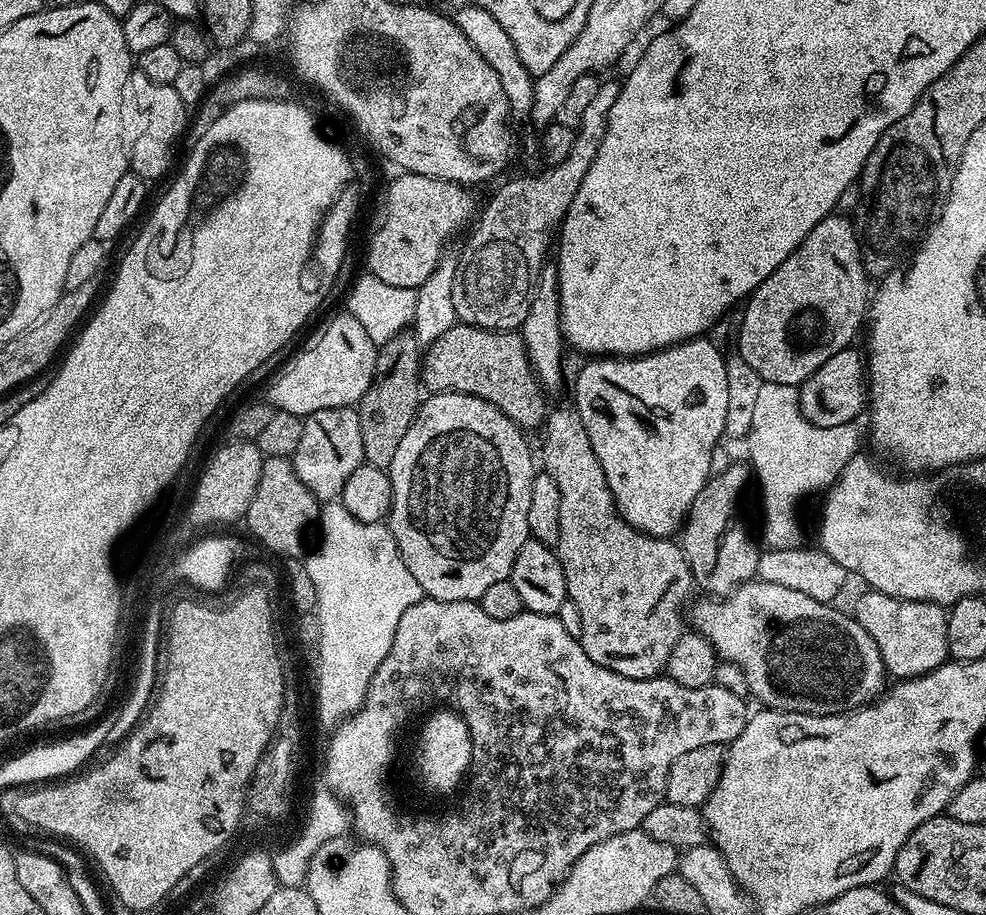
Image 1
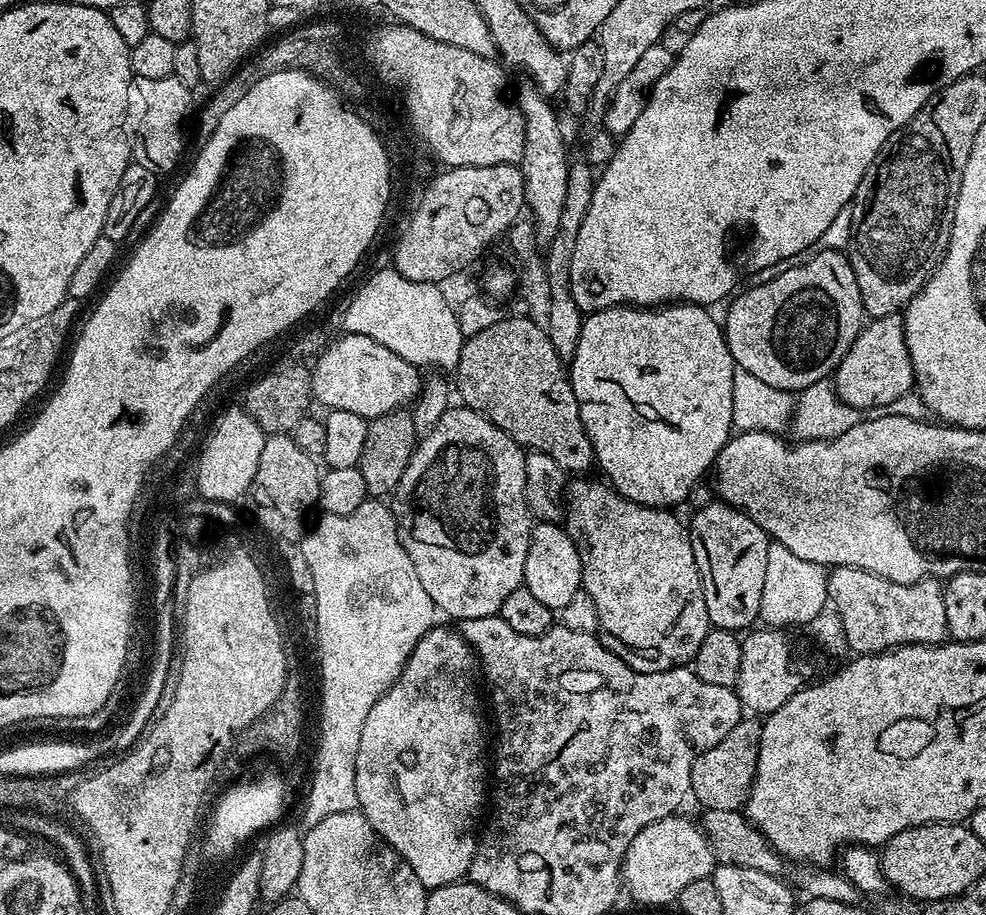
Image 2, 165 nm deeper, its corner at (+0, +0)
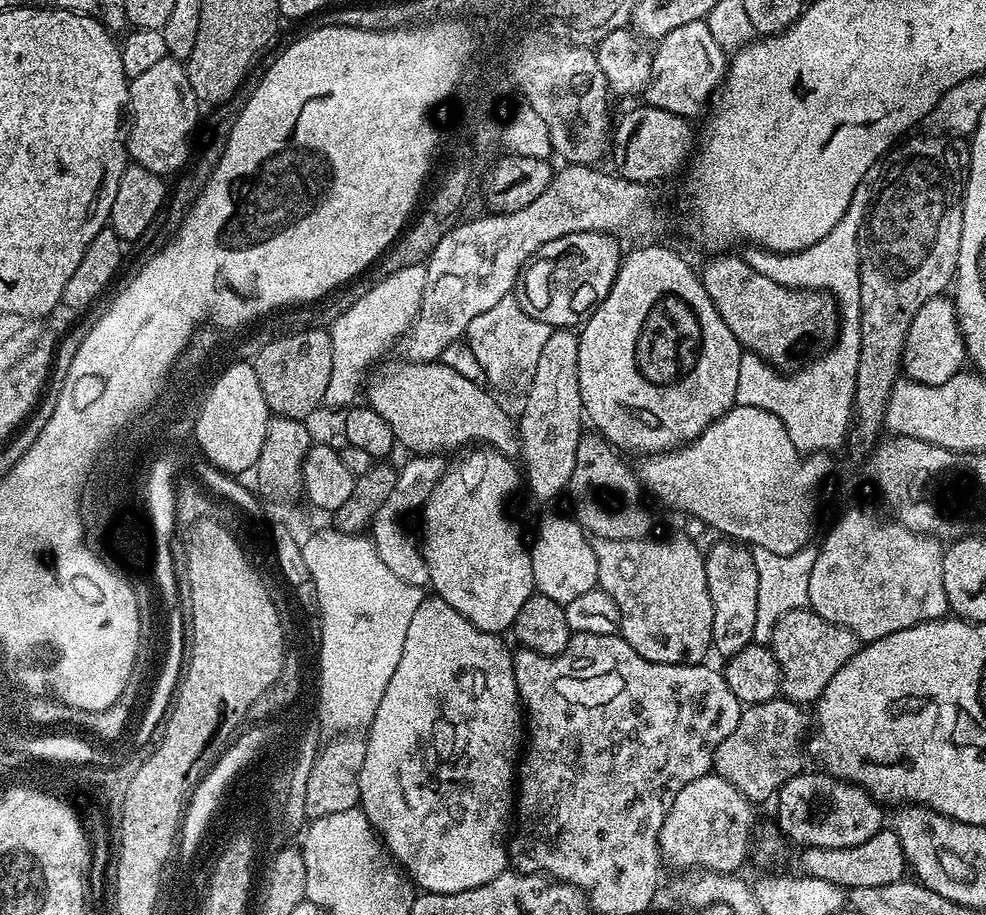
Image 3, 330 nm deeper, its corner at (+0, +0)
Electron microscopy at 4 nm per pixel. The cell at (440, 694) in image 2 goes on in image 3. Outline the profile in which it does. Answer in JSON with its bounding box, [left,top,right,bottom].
[359,596,526,894]

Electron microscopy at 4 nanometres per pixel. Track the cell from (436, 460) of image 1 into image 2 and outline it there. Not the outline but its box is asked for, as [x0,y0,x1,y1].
[394,406,534,622]

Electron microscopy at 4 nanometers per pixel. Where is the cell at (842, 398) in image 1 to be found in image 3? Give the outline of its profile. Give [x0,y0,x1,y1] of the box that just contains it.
[902,295,966,386]

